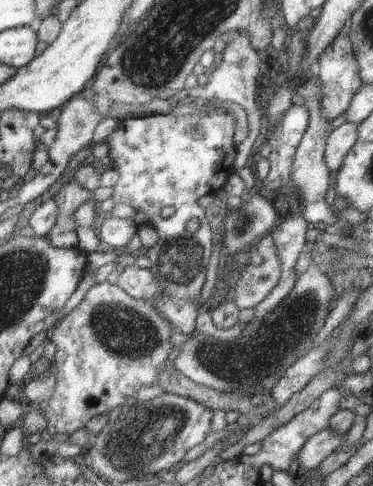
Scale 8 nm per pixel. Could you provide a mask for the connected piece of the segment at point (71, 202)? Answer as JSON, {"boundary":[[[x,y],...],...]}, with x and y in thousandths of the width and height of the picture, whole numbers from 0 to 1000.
{"boundary":[[[193,366],[166,381],[166,385],[142,399],[147,420],[153,420],[153,451],[147,451],[147,473],[155,477],[180,477],[196,473],[196,436],[217,420],[244,412],[247,403],[239,391],[217,387],[201,366]]]}

